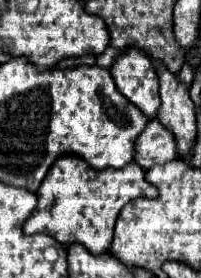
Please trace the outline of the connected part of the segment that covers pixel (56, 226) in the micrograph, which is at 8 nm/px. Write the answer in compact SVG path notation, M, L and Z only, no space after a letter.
M61 156L49 168L43 184L37 190L39 204L31 218L25 222L25 234L49 234L61 244L79 242L87 246L91 254L109 250L113 240L115 220L121 208L133 198L155 198L157 188L145 180L139 164L127 164L125 168L91 168L81 156Z

